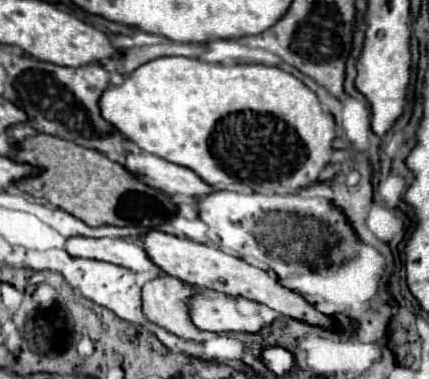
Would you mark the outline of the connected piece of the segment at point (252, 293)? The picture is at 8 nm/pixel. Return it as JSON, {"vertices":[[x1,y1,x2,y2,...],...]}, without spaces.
{"vertices":[[150,230,144,236,136,236,134,240,142,242,148,258,166,274,176,276,184,282,190,282,198,288,206,288,206,290,216,290,220,294,228,294,232,298,248,298,260,304,266,304,268,308,276,310,278,314,296,318,296,320,304,320,308,324,318,324,318,326,330,326,332,320,326,314,320,314,312,308,312,304,308,304,300,294,290,292,288,288,280,286,278,280,274,276,270,276,266,270,260,270,236,256,224,254,218,248,212,246,204,246,186,238,178,238,160,230]]}

